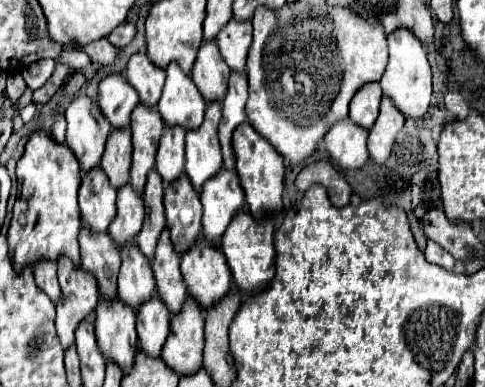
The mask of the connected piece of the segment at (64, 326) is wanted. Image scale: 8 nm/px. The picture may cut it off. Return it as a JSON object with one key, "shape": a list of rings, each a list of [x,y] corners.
{"shape":[[[67,259],[59,261],[57,279],[63,295],[57,303],[55,325],[61,345],[67,349],[75,343],[77,325],[95,309],[99,301],[99,287],[95,287],[95,279],[91,279],[91,275],[87,275],[81,267],[71,267]]]}

